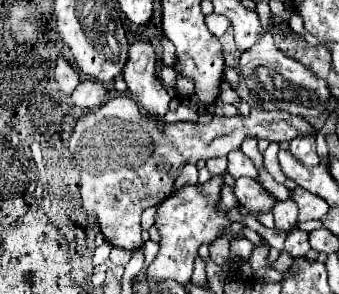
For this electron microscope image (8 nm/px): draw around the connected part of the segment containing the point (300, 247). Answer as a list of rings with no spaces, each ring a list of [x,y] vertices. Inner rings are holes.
[[[292,230],[288,232],[286,236],[286,248],[284,248],[292,258],[300,258],[304,256],[308,250],[310,250],[310,244],[308,244],[308,232],[302,232],[302,230]]]

